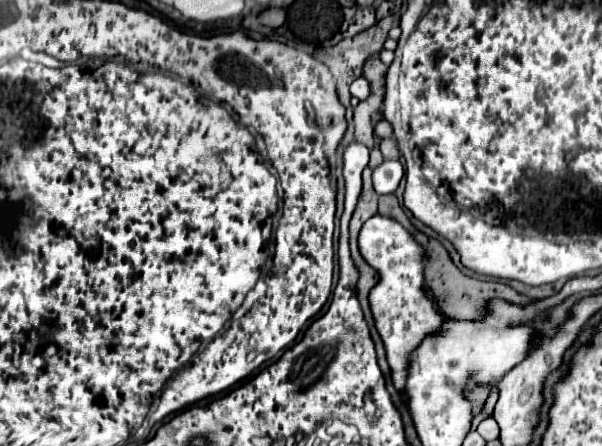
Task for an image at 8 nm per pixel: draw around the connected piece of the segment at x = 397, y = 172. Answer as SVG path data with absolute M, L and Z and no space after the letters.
M384 160L372 172L372 182L376 194L392 194L404 176L404 168L398 160Z

